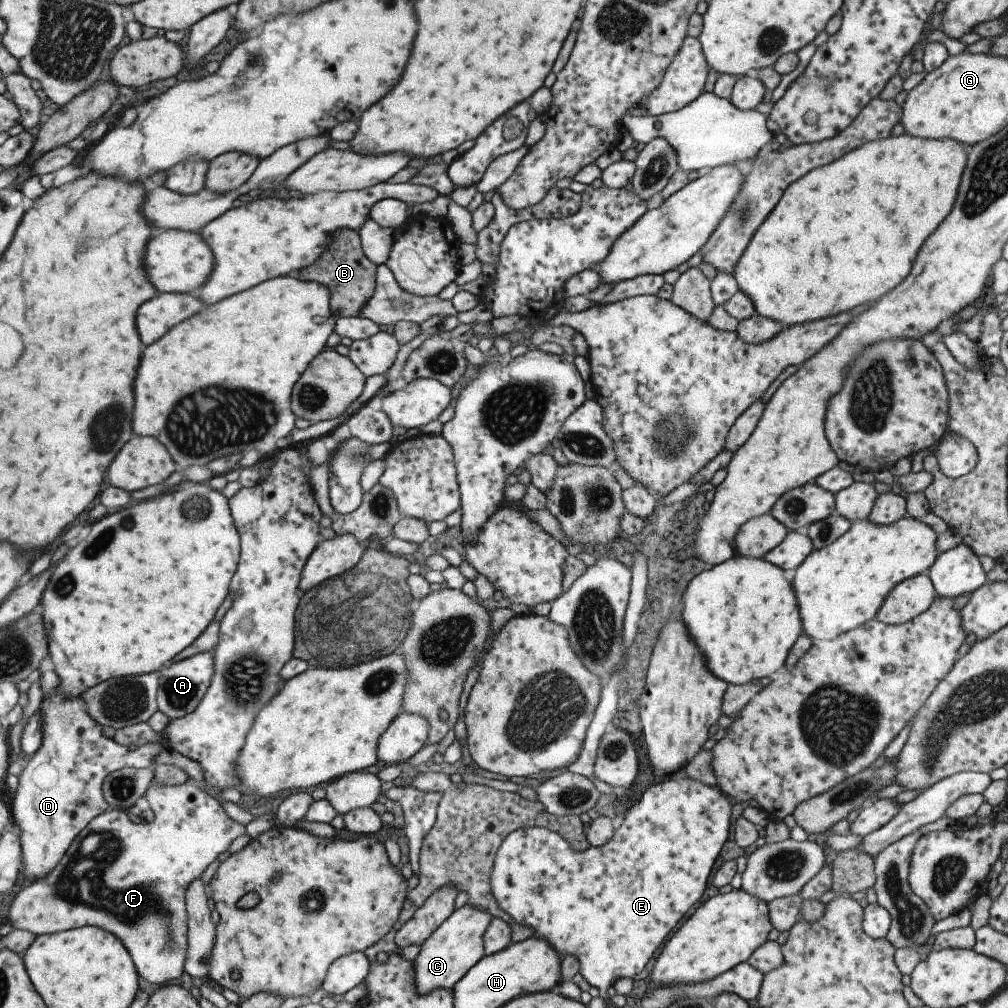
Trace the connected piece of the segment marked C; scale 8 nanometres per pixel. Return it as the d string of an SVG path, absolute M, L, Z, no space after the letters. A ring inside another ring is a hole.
M466 904L454 912L423 942L419 954L411 961L412 982L417 995L436 989L451 988L484 956L482 937L491 916Z

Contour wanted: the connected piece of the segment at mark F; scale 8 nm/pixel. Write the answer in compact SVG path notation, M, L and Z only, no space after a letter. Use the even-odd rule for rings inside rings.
M190 780L181 785L151 784L144 797L153 812L151 822L133 824L125 812L112 808L93 818L46 876L26 884L15 894L6 920L14 929L28 931L35 937L86 925L101 928L122 942L139 977L161 987L169 980L177 980L184 971L188 930L186 889L245 830L225 814L217 799Z

